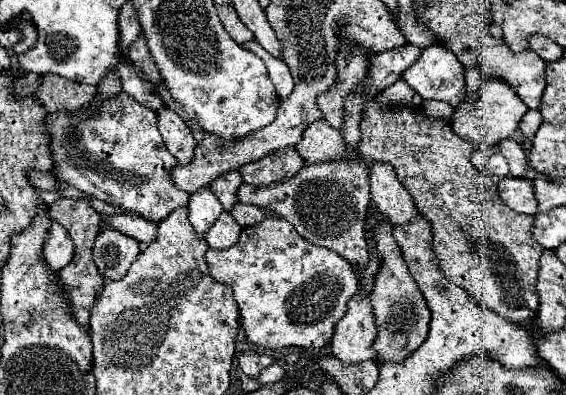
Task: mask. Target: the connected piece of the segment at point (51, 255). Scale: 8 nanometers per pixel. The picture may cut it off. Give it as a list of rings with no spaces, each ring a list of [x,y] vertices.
[[[52,222],[46,244],[44,244],[44,258],[50,264],[50,268],[54,272],[62,270],[64,266],[68,266],[74,260],[74,242],[68,236],[66,228],[62,224]]]

